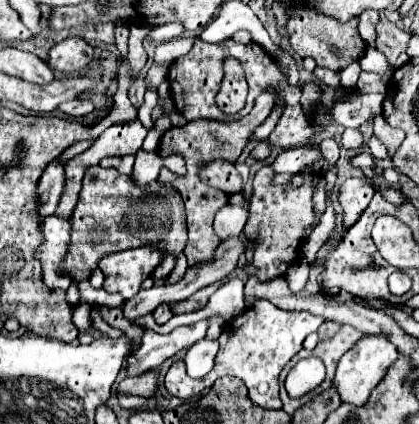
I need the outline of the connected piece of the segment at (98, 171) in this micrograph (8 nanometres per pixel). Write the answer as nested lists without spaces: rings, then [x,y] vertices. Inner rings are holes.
[[[89,167],[83,177],[83,189],[79,195],[79,201],[71,215],[73,229],[71,229],[71,245],[69,253],[65,255],[65,265],[61,269],[69,273],[77,281],[89,281],[93,269],[97,269],[97,263],[101,257],[125,251],[131,247],[143,247],[143,245],[161,245],[165,253],[179,255],[185,249],[187,243],[187,225],[185,225],[185,207],[181,195],[163,185],[161,181],[151,181],[149,185],[135,185],[133,177],[119,173],[117,169],[103,169],[103,167]],[[163,189],[169,189],[169,195],[163,195]]]

